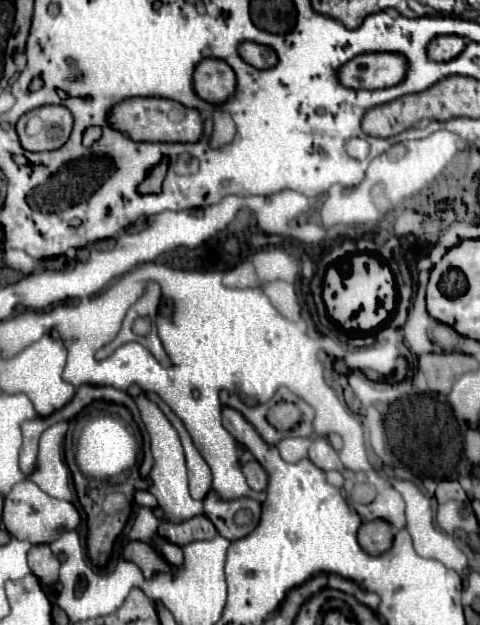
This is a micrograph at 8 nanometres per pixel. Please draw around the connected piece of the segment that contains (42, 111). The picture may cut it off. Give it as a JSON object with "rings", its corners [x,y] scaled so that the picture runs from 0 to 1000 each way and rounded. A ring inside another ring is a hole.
{"rings":[[[88,170],[75,176],[54,179],[38,198],[33,211],[42,218],[42,227],[63,243],[92,243],[92,240],[117,240],[125,237],[146,211],[150,211],[150,179],[138,170]],[[63,189],[88,192],[88,208],[79,214],[58,214],[54,198]]]}

